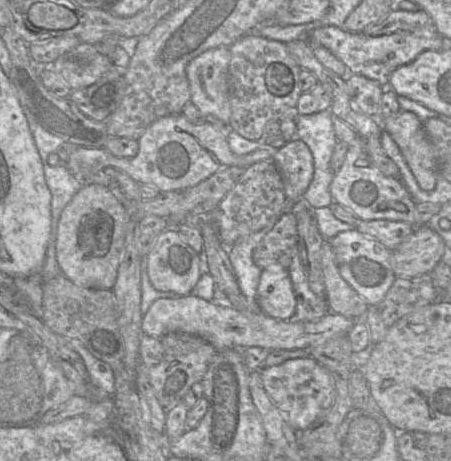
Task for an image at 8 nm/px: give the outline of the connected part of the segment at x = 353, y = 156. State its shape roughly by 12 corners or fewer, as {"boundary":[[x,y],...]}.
{"boundary":[[347,144],[333,201],[362,221],[416,226],[417,202],[365,151]]}

